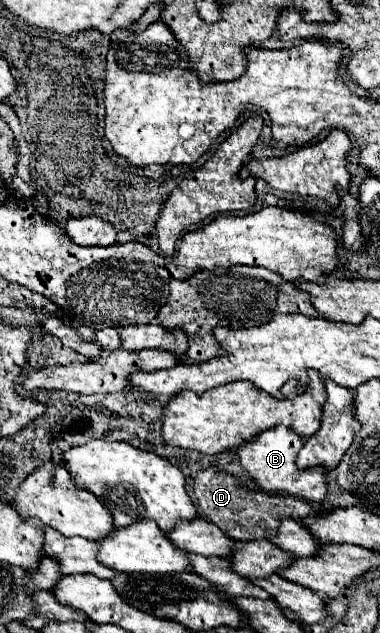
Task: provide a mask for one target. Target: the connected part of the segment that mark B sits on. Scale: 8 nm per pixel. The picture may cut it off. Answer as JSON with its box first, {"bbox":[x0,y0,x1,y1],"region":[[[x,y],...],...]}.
{"bbox":[234,426,326,502],"region":[[[276,426],[270,428],[262,434],[258,434],[254,440],[244,442],[242,446],[234,448],[242,468],[250,474],[252,482],[270,494],[292,494],[292,496],[300,496],[306,502],[320,502],[326,496],[326,476],[324,470],[320,468],[312,468],[312,470],[298,470],[296,466],[296,458],[302,446],[302,438],[296,436],[290,428],[286,426]]]}

